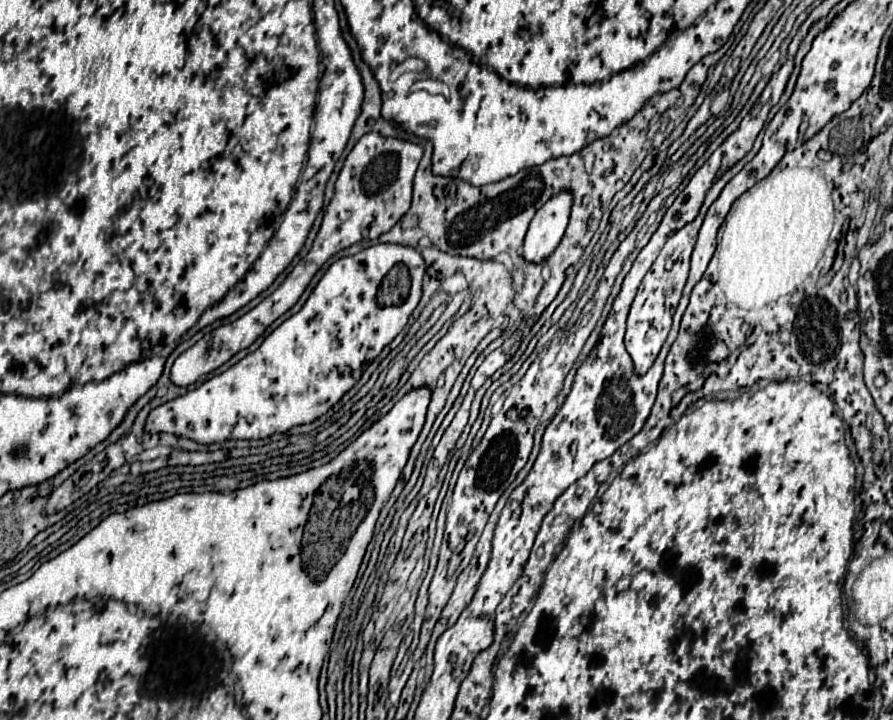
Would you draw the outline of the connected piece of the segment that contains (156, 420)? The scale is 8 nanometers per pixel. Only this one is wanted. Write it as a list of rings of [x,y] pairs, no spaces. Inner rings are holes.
[[[372,245],[358,255],[342,257],[330,265],[324,273],[316,289],[310,293],[304,307],[278,325],[264,343],[226,369],[224,373],[208,379],[200,387],[180,395],[160,407],[156,407],[146,421],[146,431],[150,433],[178,433],[180,437],[190,437],[198,443],[216,443],[226,439],[264,439],[274,433],[284,433],[294,425],[312,423],[320,415],[324,415],[362,375],[368,363],[372,363],[380,351],[402,331],[410,313],[416,309],[422,297],[422,277],[426,273],[426,265],[422,255],[414,247],[404,245]],[[404,263],[410,271],[410,293],[406,301],[398,307],[380,307],[376,293],[382,283],[382,277],[396,265]]]

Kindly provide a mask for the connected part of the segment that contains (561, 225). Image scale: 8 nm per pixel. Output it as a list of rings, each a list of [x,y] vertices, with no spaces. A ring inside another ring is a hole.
[[[562,189],[536,211],[524,241],[522,255],[526,261],[542,263],[558,247],[568,225],[572,203],[574,203],[574,193]]]

